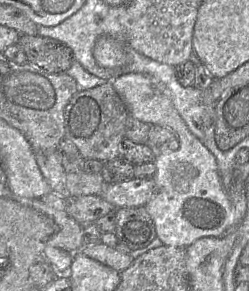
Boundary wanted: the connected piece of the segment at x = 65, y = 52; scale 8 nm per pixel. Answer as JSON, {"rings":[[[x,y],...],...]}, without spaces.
{"rings":[[[21,34],[18,42],[27,61],[50,73],[66,72],[73,60],[72,50],[59,40],[36,35]]]}

